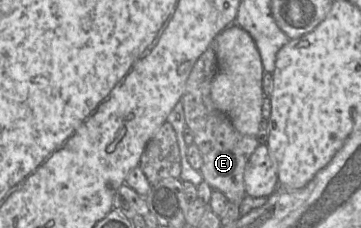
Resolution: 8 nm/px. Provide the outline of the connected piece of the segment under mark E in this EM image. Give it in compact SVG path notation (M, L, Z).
M212 43L198 57L187 79L182 95L185 121L193 132L194 144L199 148L203 158L203 165L199 170L203 181L213 190L221 191L230 202L241 203L246 196L245 168L259 142L256 137L237 131L231 120L213 103L210 91L216 73L217 56Z

